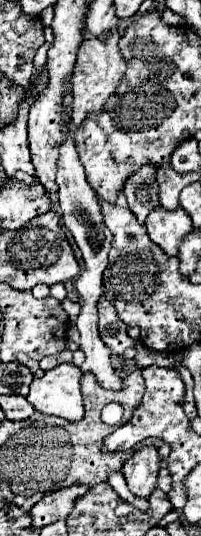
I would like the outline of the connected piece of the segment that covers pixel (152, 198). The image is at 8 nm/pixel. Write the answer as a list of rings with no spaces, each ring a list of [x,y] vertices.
[[[145,164],[135,174],[131,174],[123,186],[129,208],[141,224],[145,224],[145,218],[149,216],[149,212],[159,206],[159,186],[157,186],[159,168],[167,168],[167,166]]]

